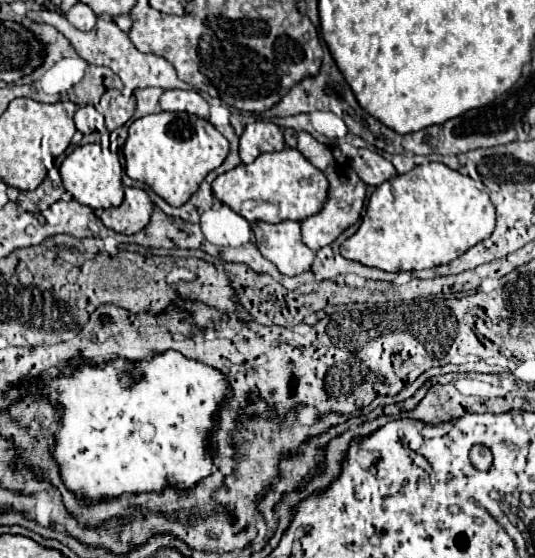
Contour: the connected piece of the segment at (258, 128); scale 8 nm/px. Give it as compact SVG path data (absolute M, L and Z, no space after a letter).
M271 121L249 123L241 135L239 155L243 163L253 163L265 151L281 151L285 147L283 131Z

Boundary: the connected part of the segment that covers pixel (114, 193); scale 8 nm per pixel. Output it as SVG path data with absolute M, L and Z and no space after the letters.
M109 133L101 136L99 143L89 143L77 147L67 159L63 161L59 173L63 179L63 187L81 203L91 209L107 209L117 207L123 201L122 174L123 167L119 155L113 154L110 149Z

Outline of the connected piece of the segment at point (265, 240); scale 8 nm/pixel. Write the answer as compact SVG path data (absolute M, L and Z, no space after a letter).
M283 221L283 223L255 223L253 233L257 237L257 247L277 265L283 275L301 275L305 273L315 253L301 241L301 227L297 221Z

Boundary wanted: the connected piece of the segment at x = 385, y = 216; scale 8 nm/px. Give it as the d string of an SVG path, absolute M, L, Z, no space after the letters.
M427 163L411 169L405 175L395 175L375 189L369 199L361 227L353 237L341 243L341 255L361 265L377 267L391 273L431 269L443 263L451 263L467 249L487 239L495 229L495 217L495 205L491 203L489 191L483 183L461 175L459 171L453 171L443 163Z

